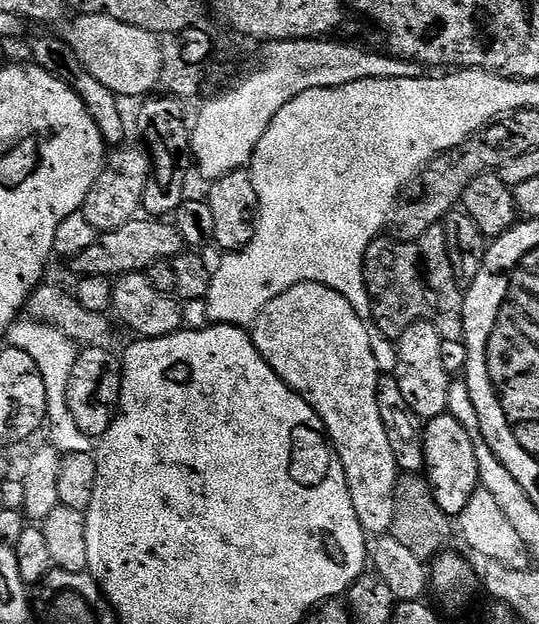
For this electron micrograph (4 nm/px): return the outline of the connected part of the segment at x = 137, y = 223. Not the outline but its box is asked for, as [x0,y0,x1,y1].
[72,218,186,278]

